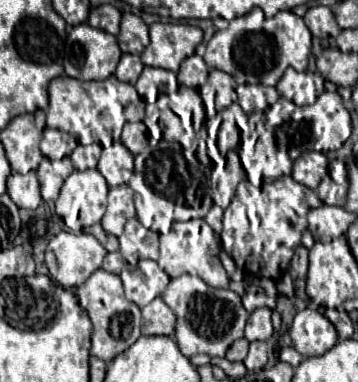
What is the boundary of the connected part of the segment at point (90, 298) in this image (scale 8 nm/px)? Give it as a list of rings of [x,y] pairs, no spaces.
[[[103,268],[95,270],[87,278],[87,282],[77,288],[77,296],[93,322],[91,356],[109,362],[137,342],[137,338],[141,336],[141,310],[123,296],[123,284],[117,274],[105,272]]]

